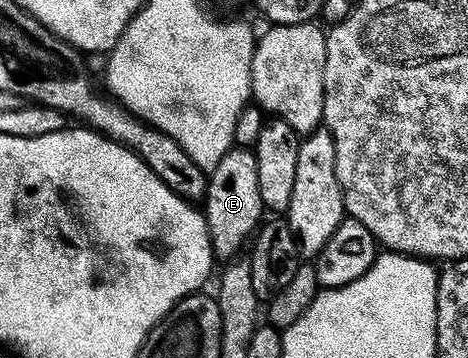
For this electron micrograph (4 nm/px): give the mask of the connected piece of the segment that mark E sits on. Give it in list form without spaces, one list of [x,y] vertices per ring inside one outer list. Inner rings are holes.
[[[231,148],[209,172],[202,211],[215,258],[222,263],[229,262],[239,254],[242,243],[253,236],[265,212],[263,202],[260,201],[256,159],[251,148]]]

